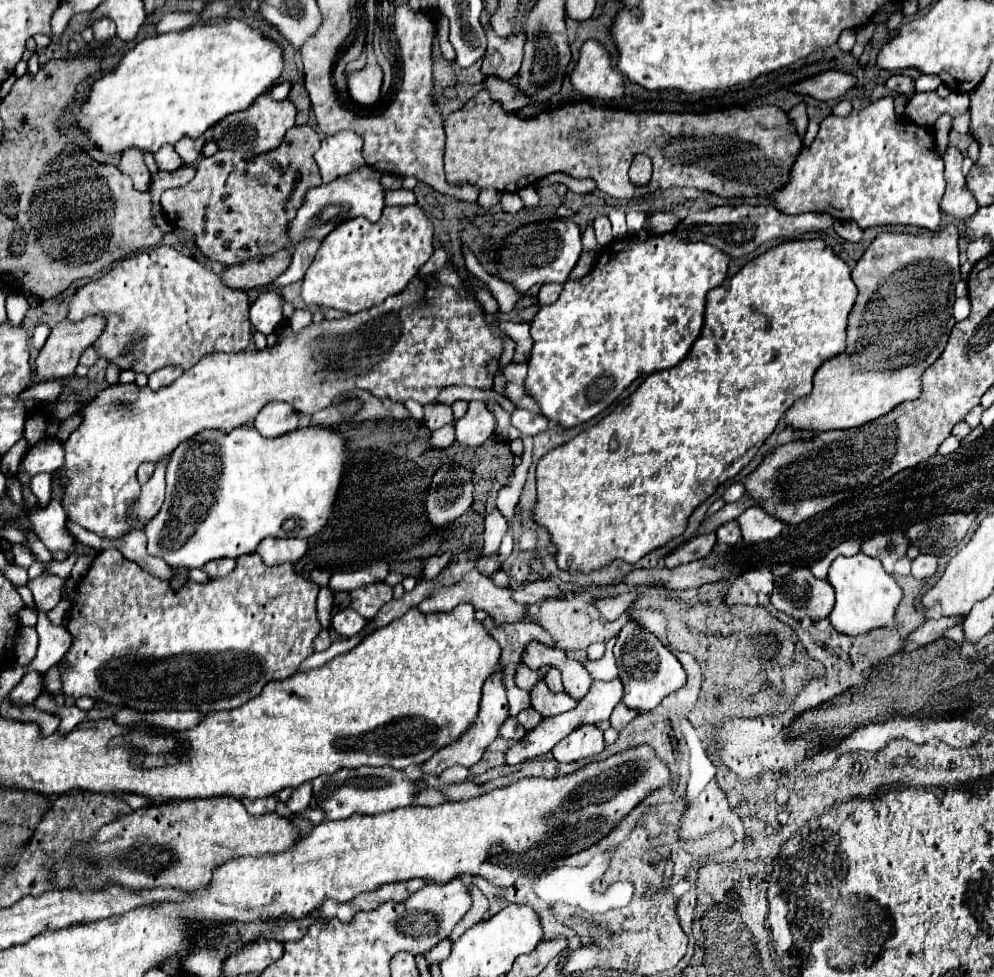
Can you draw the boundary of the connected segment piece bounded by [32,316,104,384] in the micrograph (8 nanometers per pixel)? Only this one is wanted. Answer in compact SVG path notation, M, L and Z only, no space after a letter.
M90 316L84 318L82 322L60 322L58 326L52 328L46 344L42 346L42 350L36 356L36 370L32 374L32 384L36 382L50 382L50 380L60 380L60 378L68 378L74 374L74 368L78 364L80 354L92 346L92 342L100 336L104 328L104 318L102 316Z

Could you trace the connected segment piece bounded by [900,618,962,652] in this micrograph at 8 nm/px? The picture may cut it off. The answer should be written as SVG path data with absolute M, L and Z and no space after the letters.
M928 618L920 628L916 628L914 632L908 634L908 638L904 638L902 642L902 650L900 652L908 652L912 648L920 648L920 646L926 646L930 642L934 642L936 638L942 636L942 632L954 624L960 624L962 618Z

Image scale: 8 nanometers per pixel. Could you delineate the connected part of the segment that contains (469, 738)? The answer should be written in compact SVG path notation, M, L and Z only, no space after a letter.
M498 664L496 674L494 674L486 684L484 684L484 694L482 694L480 712L478 712L476 724L474 724L474 726L472 726L472 728L470 728L470 730L468 730L468 732L466 732L458 742L454 742L452 746L444 748L444 750L438 750L438 752L428 760L428 762L424 762L424 764L420 766L422 776L428 776L428 774L432 774L432 776L440 776L446 768L456 766L456 764L466 766L466 768L474 766L474 764L482 758L482 754L484 754L486 746L498 738L498 728L502 726L502 722L504 722L506 718L508 718L508 702L506 702L506 692L504 692L504 684L502 684L500 664Z

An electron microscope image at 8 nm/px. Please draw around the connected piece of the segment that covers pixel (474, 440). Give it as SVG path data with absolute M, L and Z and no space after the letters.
M470 402L468 412L454 422L458 446L480 446L492 436L496 426L494 414L488 412L484 402Z

